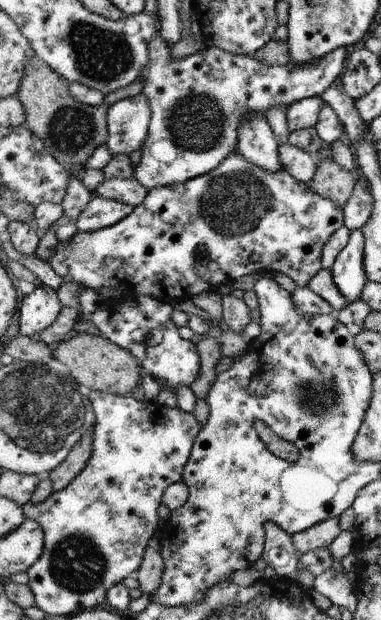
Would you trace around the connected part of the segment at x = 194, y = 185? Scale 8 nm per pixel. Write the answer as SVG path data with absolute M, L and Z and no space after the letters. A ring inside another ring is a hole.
M237 151L233 152L217 169L208 174L190 179L185 183L171 184L169 187L153 188L148 190L148 197L141 205L138 205L129 217L116 226L105 228L96 232L79 232L73 241L62 244L59 242L48 262L52 268L65 281L76 281L85 288L100 289L103 287L124 288L133 295L144 295L159 301L171 303L177 300L187 300L206 291L216 291L221 285L230 285L243 275L250 273L281 272L295 282L297 287L308 287L316 275L323 270L323 251L325 244L331 236L344 227L344 212L335 201L327 197L318 196L312 192L310 184L301 183L291 177L284 169L277 173L269 173L251 164Z

